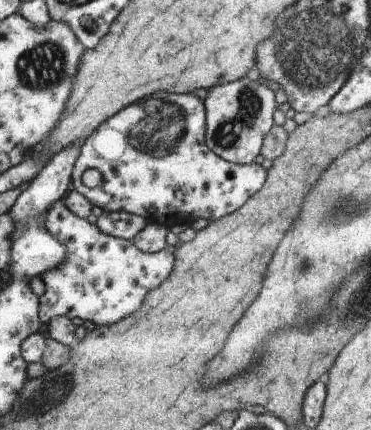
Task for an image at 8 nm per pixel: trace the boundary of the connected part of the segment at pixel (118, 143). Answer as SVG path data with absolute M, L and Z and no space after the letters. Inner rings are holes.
M157 93L157 97L145 103L133 103L121 113L110 117L93 132L82 149L80 159L74 167L71 187L80 191L94 206L105 212L129 212L143 216L150 222L174 226L188 226L196 219L212 222L241 209L268 180L268 169L260 163L238 164L217 155L205 143L207 133L207 111L205 99L197 95L171 95ZM88 169L99 169L104 175L101 187L85 185L84 173Z

